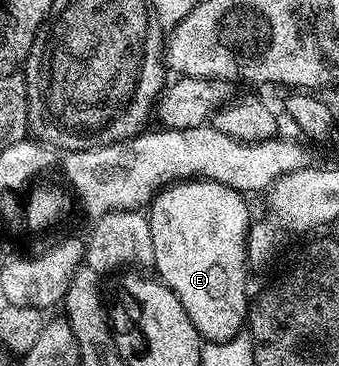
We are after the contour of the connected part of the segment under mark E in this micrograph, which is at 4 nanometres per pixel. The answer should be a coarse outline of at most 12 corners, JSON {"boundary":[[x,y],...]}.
{"boundary":[[164,186],[152,268],[206,342],[247,325],[246,198]]}

